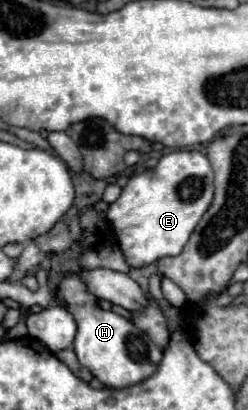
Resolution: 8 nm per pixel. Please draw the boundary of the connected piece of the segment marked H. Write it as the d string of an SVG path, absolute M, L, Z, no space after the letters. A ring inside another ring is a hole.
M68 274L58 284L58 296L68 302L68 310L74 314L78 322L78 334L74 340L74 350L78 354L78 360L82 366L86 366L104 386L108 388L128 388L136 382L142 382L150 378L156 372L156 366L160 364L164 350L160 346L154 346L152 338L142 332L142 344L140 344L140 330L124 316L118 316L116 312L102 310L94 302L94 296L86 292L84 282L78 274Z

